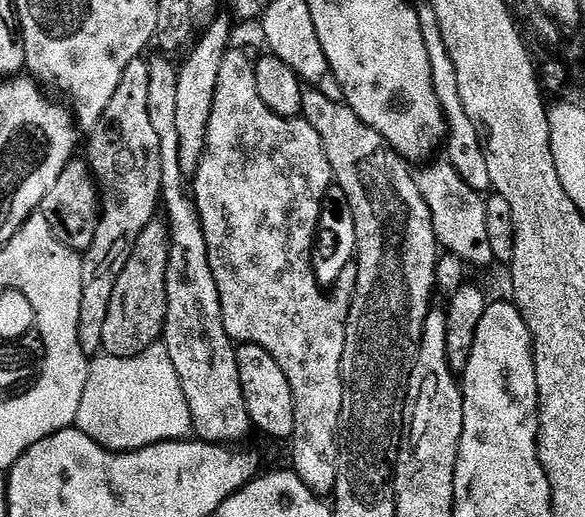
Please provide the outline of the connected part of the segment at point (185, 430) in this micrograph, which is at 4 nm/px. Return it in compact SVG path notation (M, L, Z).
M157 341L152 345L148 346L140 353L125 358L116 358L111 356L100 356L101 359L94 358L91 361L92 369L91 376L87 381L87 385L84 389L83 397L81 399L79 411L76 415L74 428L86 439L94 442L96 446L99 446L102 450L109 453L116 453L118 451L135 451L147 445L159 443L160 441L171 441L171 440L186 440L192 434L191 426L191 413L188 403L186 403L186 397L180 383L178 373L170 359L168 349L164 343Z

